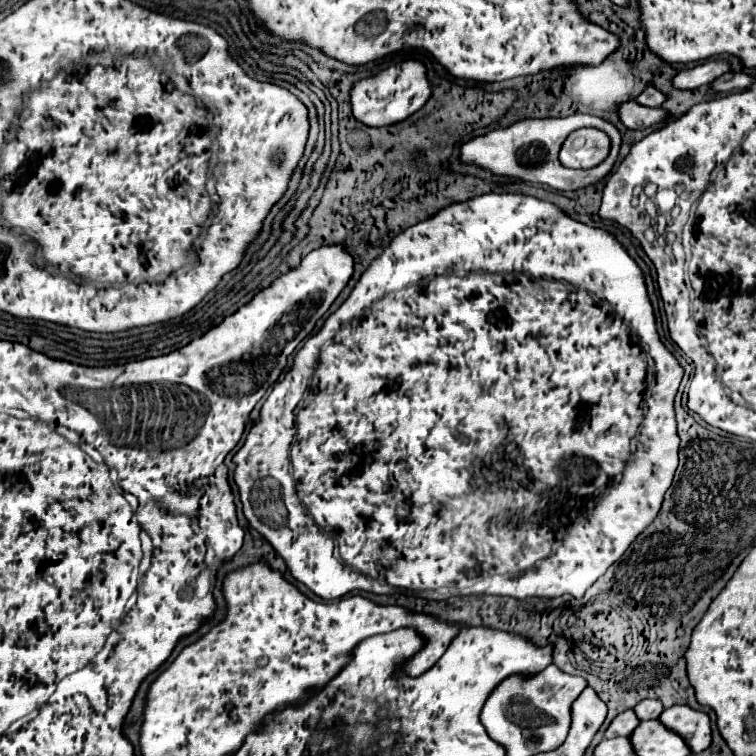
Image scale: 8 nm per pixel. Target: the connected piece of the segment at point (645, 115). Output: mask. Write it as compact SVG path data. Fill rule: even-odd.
M628 100L618 106L618 118L630 130L644 130L648 126L654 126L666 120L668 114L662 108L646 108L646 106L636 104L634 100Z

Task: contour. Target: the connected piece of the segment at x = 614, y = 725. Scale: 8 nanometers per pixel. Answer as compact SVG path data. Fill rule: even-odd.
M624 710L622 714L618 714L612 722L610 722L610 726L606 728L606 738L614 738L614 736L630 736L632 734L632 730L638 726L638 718L636 718L636 714L632 712L632 710Z

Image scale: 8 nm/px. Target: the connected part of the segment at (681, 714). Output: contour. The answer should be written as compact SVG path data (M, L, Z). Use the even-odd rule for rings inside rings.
M672 706L662 710L658 720L668 730L676 732L694 754L706 750L712 742L710 718L700 710L692 710L690 706Z

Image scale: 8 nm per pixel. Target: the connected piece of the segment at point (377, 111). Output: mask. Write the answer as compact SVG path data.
M406 60L402 64L382 70L378 76L364 78L352 88L352 112L356 120L366 126L388 126L406 120L410 114L420 110L430 98L430 82L426 78L426 68L418 60Z

